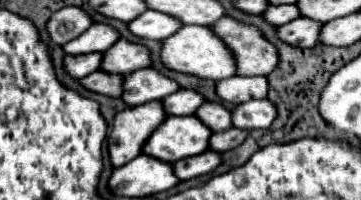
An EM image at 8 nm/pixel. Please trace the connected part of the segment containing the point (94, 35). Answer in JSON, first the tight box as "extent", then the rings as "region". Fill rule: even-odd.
{"extent":[62,24,118,56],"region":[[[92,24],[82,36],[66,42],[62,46],[64,54],[70,56],[80,56],[80,54],[90,54],[90,52],[106,52],[114,42],[118,40],[118,32],[108,26],[108,24]]]}

